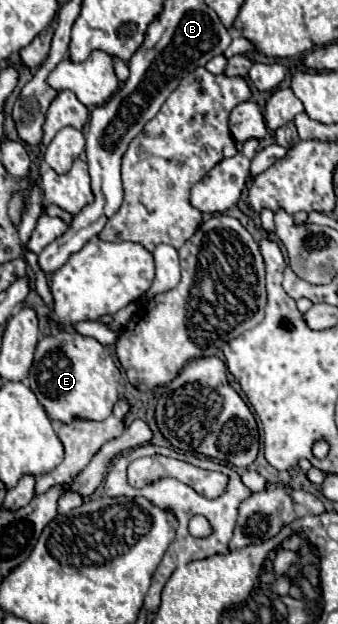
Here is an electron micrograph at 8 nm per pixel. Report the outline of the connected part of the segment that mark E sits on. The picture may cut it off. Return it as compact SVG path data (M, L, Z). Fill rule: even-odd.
M57 329L37 343L29 387L53 421L69 423L75 417L103 421L111 415L119 399L119 369L109 349L97 339L83 337L77 331Z

